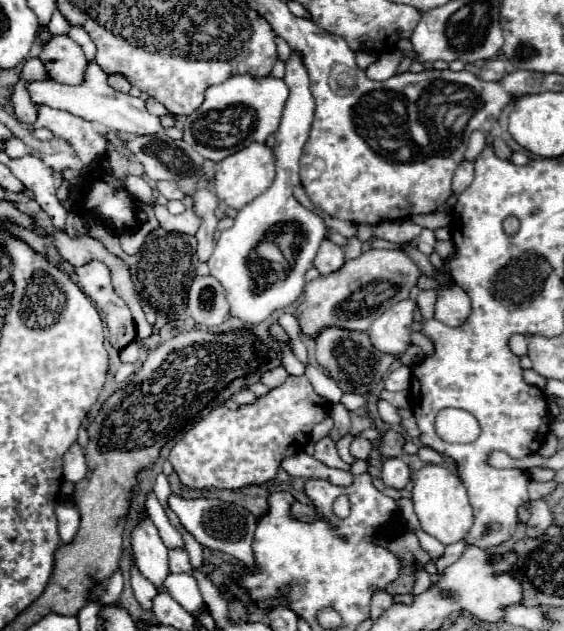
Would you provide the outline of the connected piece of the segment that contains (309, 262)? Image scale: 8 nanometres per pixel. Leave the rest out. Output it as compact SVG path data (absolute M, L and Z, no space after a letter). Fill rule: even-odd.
M295 52L291 54L283 80L289 86L291 94L285 104L283 118L277 130L277 142L273 148L275 158L277 158L277 176L273 184L259 198L255 198L253 202L249 202L237 212L235 224L221 232L215 244L215 252L211 254L207 262L213 278L217 278L221 286L225 288L225 296L231 306L231 316L243 320L245 324L259 324L267 320L275 310L287 308L299 300L305 286L303 274L313 266L317 248L321 240L327 236L327 226L323 224L323 220L317 214L303 208L293 198L293 188L299 184L299 158L307 142L307 134L313 122L313 110L315 110L315 102L309 92L309 76L299 54ZM273 232L291 234L287 240L283 238L283 242L279 244L281 250L285 250L283 254L285 254L287 264L267 262L255 254L257 244L263 242L267 234L273 234Z

